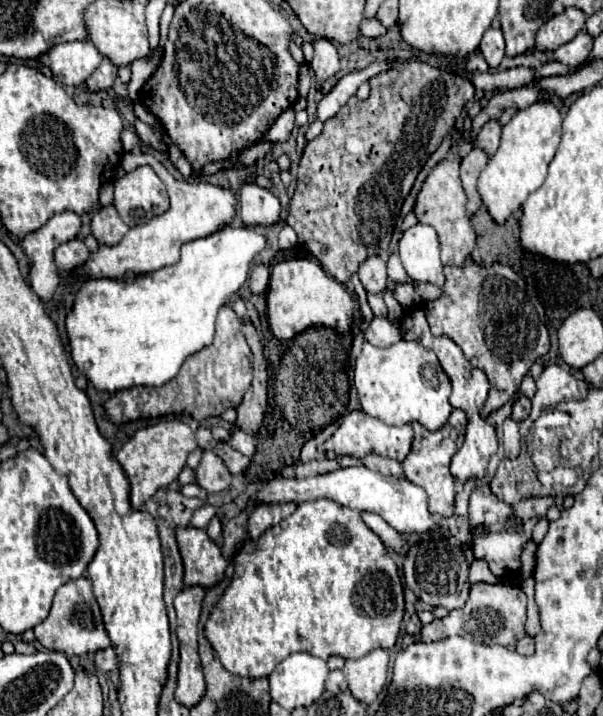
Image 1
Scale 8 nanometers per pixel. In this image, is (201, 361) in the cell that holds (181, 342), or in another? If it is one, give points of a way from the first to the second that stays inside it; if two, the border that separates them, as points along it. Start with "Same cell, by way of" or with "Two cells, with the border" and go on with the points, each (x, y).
Two cells, with the border (148, 386), (163, 386), (163, 384), (177, 376), (187, 356), (193, 355), (195, 352), (201, 351), (213, 343), (216, 317), (223, 307)

